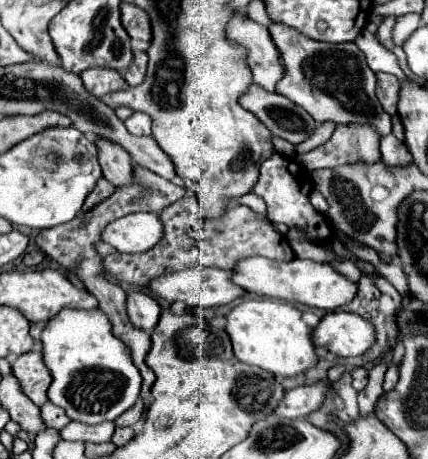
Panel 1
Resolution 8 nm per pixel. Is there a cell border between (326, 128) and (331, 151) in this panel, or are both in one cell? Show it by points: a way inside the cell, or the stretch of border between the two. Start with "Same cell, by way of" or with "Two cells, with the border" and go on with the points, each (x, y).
Two cells, with the border (293, 155), (312, 151), (315, 147), (326, 143), (331, 138), (335, 127)

